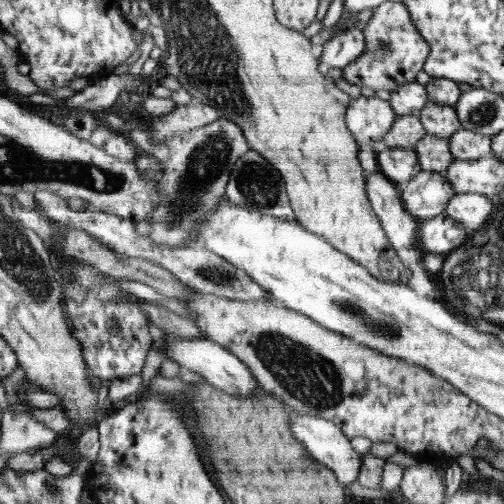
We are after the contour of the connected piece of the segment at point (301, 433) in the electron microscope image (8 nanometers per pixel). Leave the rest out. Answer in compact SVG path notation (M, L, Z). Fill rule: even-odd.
M287 406L287 410L290 424L292 424L292 433L307 447L314 460L328 466L328 469L332 470L332 473L336 474L339 482L342 482L344 485L350 485L359 478L363 462L362 451L356 452L354 450L352 445L350 445L350 439L339 426L336 426L335 422L330 422L327 418L300 414L299 411L290 408L290 406Z

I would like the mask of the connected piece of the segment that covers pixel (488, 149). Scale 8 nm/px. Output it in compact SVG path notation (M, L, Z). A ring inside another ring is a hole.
M461 128L449 138L455 160L475 161L492 155L493 137Z

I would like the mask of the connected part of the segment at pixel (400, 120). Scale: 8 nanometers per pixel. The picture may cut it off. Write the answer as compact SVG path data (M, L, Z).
M398 116L390 133L384 137L381 148L414 147L424 136L427 135L426 128L420 123L418 117Z

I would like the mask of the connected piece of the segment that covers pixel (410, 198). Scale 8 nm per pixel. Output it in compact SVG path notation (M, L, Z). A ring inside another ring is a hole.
M428 171L400 185L400 191L407 210L420 223L445 212L448 201L456 193L446 175Z

